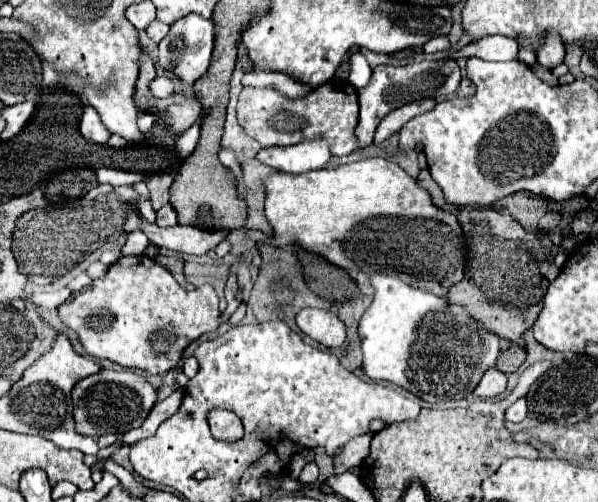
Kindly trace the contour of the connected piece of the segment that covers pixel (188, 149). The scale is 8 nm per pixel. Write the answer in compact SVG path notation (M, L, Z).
M198 117L198 121L194 121L194 125L182 137L178 137L176 151L178 151L180 159L186 159L194 151L196 143L198 143L198 137L200 137L200 125L202 125L202 117Z

